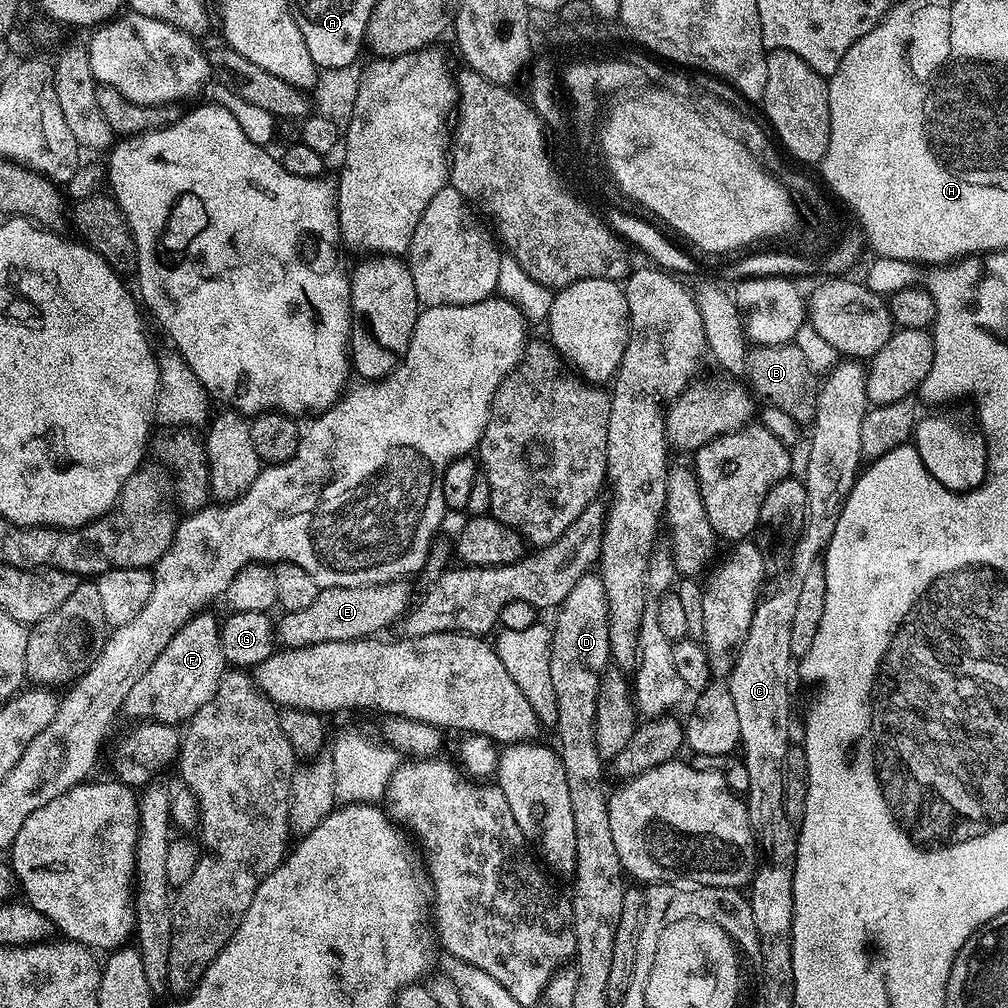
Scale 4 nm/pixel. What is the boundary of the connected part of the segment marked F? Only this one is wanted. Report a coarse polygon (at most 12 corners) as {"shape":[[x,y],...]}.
{"shape":[[196,612],[123,711],[180,726],[226,671],[221,621]]}

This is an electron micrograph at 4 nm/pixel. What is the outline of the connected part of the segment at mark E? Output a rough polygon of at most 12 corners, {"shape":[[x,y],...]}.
{"shape":[[407,581],[322,588],[275,625],[287,648],[375,637],[409,611]]}

